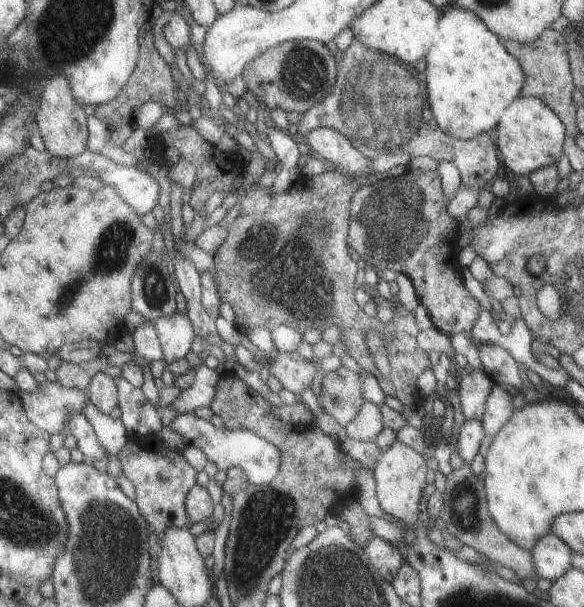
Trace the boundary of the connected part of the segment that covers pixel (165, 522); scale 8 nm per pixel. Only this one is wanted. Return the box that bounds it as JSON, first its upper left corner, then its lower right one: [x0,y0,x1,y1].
[116,434,197,543]

